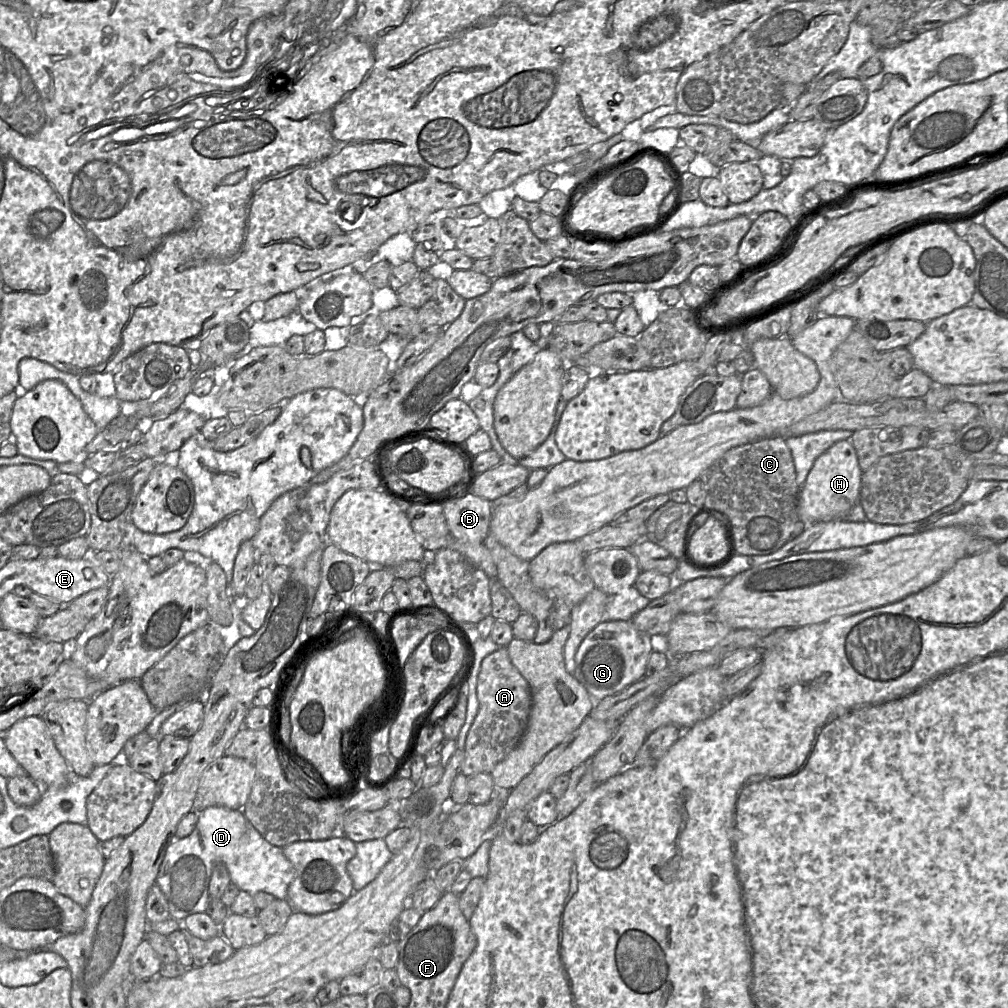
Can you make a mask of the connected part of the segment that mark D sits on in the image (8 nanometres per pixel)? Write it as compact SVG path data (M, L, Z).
M220 806L205 808L198 812L198 820L191 834L175 839L167 848L155 883L168 902L170 917L163 922L150 924L151 931L168 936L180 931L183 920L189 915L206 911L208 886L215 863L223 863L231 883L250 895L265 892L276 899L287 900L288 887L295 877L295 869L283 854L283 848L268 843L246 819L242 810Z

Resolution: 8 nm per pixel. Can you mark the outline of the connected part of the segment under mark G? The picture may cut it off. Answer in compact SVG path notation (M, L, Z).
M601 621L581 642L573 676L594 701L615 695L645 676L649 655L662 639L638 630L631 621Z

